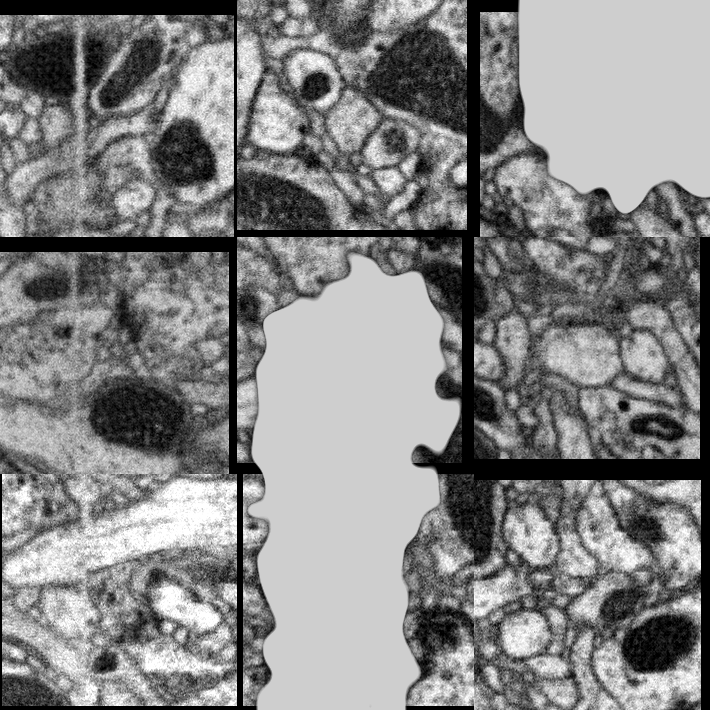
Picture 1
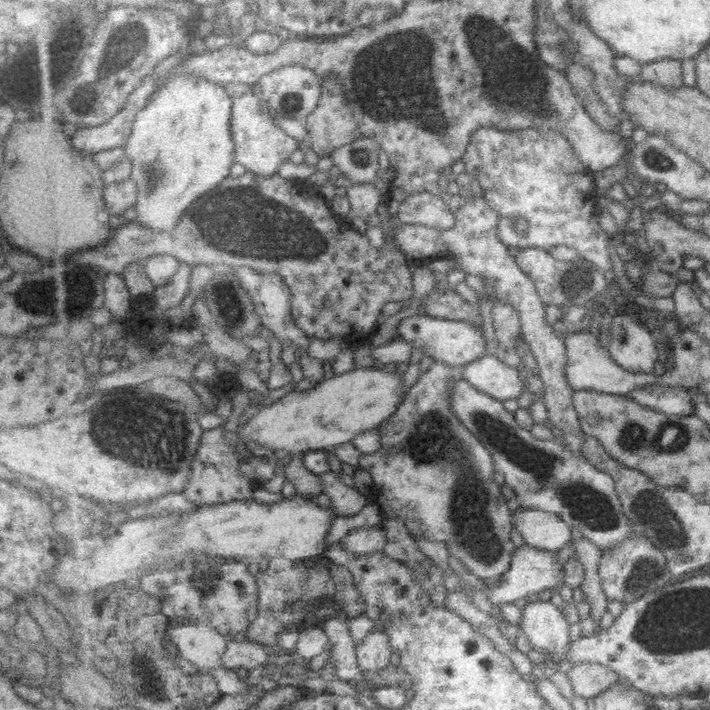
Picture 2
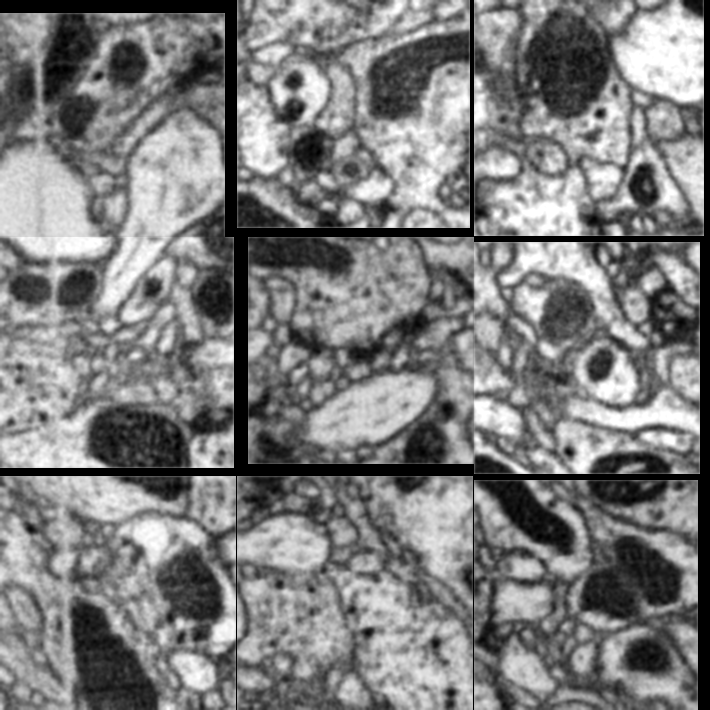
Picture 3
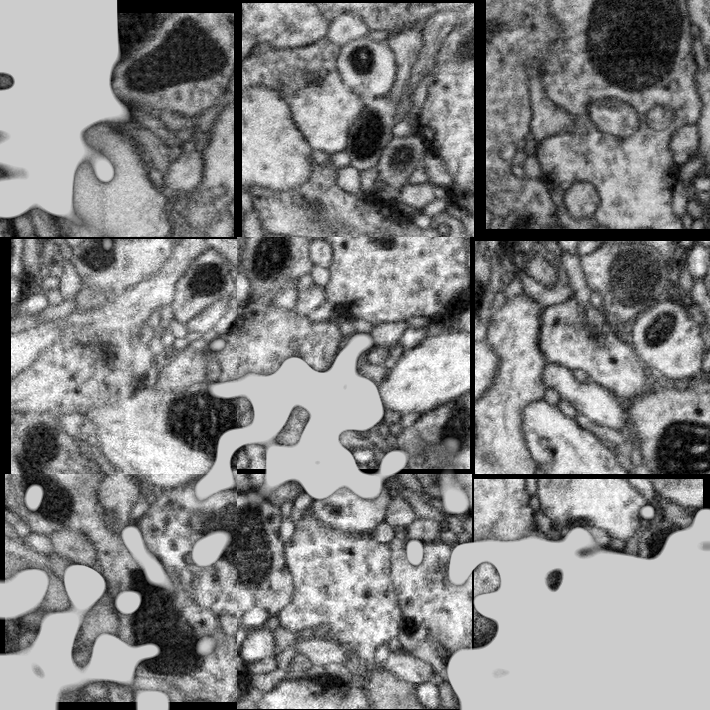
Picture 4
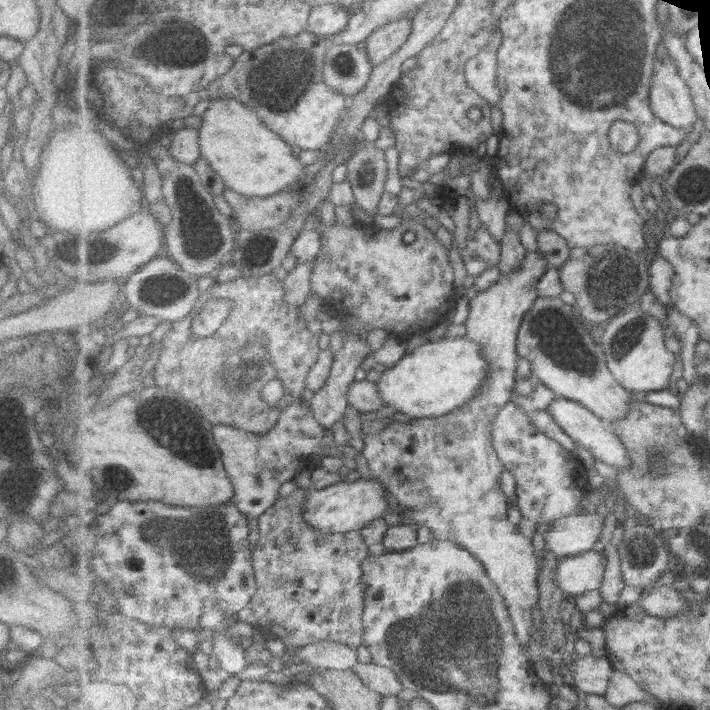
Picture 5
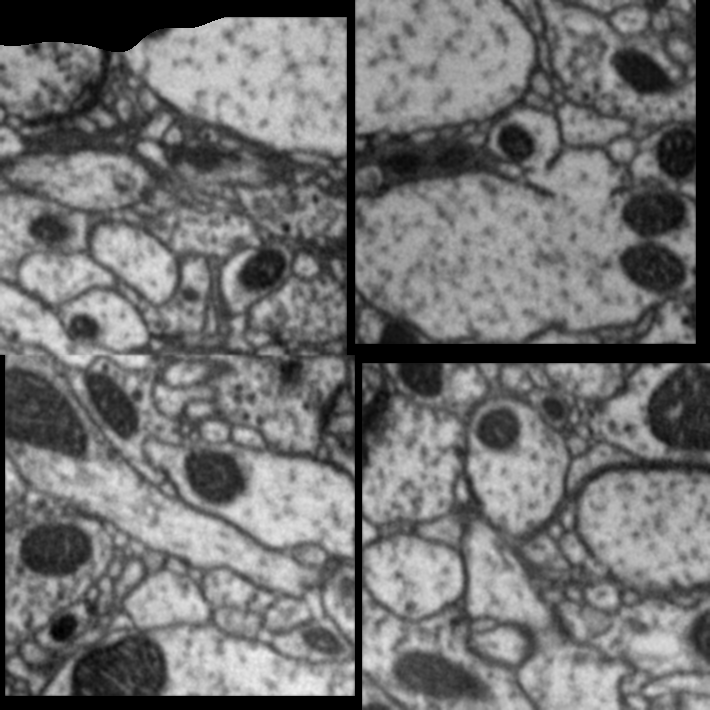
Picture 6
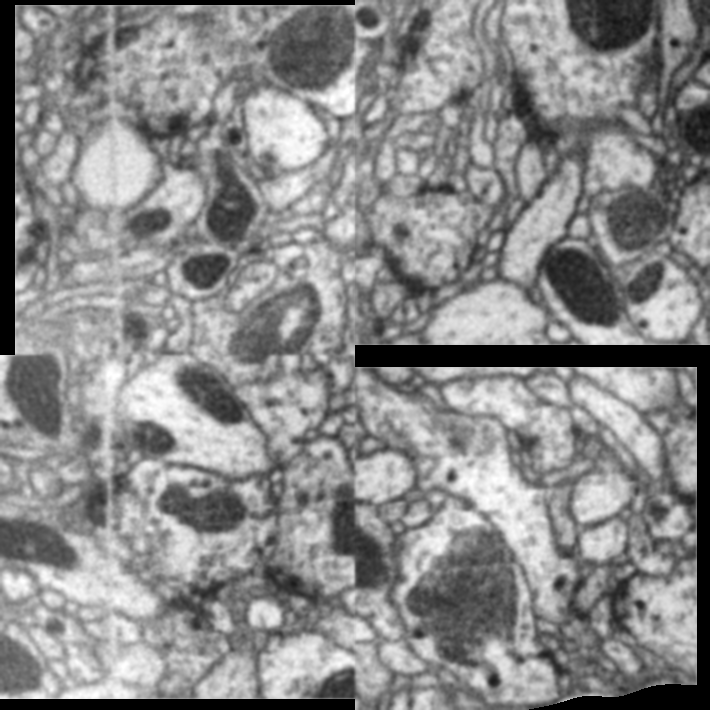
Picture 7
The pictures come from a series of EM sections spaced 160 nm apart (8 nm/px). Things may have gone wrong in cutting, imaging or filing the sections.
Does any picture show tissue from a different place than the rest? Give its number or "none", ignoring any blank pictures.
6

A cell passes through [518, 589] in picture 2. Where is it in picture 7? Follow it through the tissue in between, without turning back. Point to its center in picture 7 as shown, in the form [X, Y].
[600, 544]

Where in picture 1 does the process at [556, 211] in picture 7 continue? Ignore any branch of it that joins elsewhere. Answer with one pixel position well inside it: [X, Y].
[465, 501]

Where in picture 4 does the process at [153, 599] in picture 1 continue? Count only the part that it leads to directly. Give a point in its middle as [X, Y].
[261, 645]

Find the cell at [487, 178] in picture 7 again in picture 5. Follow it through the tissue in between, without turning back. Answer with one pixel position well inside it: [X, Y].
[483, 253]

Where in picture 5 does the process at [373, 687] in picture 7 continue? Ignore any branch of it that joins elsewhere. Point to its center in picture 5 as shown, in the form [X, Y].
[358, 708]

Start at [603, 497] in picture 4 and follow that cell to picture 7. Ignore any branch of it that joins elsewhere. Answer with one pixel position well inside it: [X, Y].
[549, 431]

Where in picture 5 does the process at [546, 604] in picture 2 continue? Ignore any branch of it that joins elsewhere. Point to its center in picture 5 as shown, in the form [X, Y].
[592, 675]

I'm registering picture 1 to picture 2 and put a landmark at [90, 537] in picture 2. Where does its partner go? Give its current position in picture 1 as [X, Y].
[98, 507]

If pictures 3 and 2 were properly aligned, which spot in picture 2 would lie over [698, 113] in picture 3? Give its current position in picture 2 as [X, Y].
[699, 80]

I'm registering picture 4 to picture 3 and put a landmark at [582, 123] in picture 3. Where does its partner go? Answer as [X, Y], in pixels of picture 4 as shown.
[653, 85]

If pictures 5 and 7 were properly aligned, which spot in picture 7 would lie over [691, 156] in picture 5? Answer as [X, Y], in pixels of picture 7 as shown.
[707, 99]

